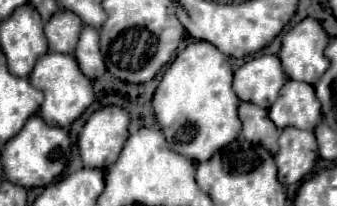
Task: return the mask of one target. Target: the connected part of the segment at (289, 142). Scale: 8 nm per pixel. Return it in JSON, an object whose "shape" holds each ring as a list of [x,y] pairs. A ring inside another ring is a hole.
{"shape":[[[290,127],[282,131],[278,145],[280,149],[274,155],[278,167],[278,181],[282,181],[282,185],[302,181],[312,171],[318,157],[314,133]]]}

